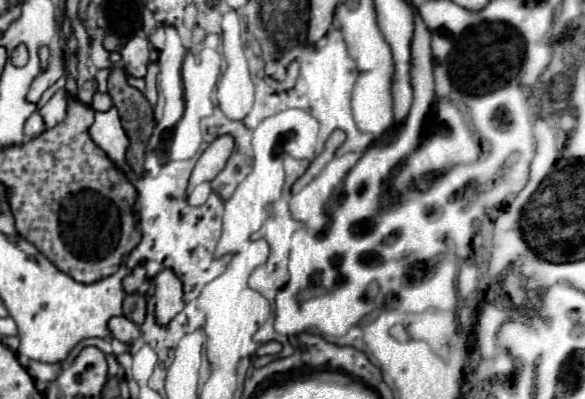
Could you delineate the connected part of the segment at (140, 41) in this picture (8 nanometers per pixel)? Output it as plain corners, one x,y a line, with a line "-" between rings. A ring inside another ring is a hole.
143,33
135,34
120,51
122,53
122,61
126,67
126,73
132,77
144,77
146,75
146,67
148,67
148,39

